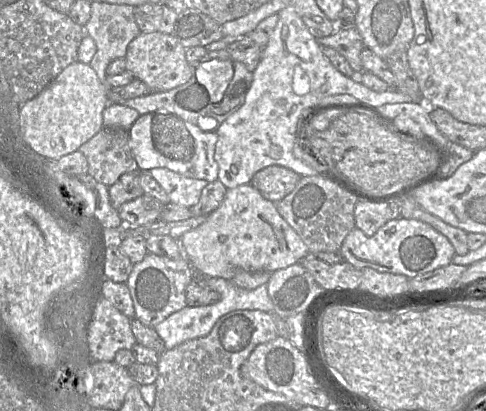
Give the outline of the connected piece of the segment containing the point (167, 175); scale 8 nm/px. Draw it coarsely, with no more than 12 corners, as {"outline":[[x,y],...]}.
{"outline":[[165,168],[151,175],[171,203],[187,208],[199,202],[209,183]]}

